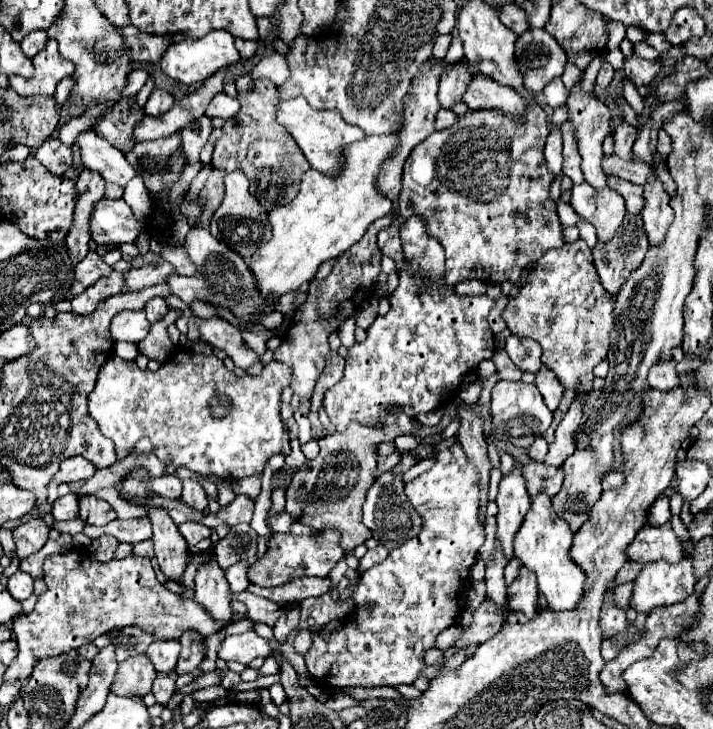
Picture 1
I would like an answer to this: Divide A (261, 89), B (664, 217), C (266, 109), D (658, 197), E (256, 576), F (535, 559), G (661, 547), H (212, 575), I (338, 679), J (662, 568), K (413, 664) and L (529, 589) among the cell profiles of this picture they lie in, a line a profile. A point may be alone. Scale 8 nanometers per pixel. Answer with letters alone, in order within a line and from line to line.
A C
B D
E
F
G
H
I K
J
L

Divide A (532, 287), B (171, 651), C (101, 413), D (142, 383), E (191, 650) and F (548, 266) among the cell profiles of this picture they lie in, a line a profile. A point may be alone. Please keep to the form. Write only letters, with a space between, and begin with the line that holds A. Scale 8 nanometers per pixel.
A F
B
C D
E

